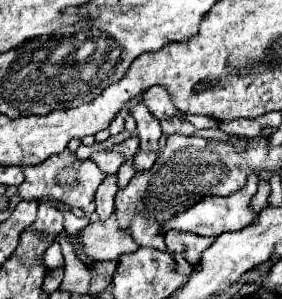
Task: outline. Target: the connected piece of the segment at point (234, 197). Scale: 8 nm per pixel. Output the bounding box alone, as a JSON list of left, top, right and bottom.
[161,175,258,236]

